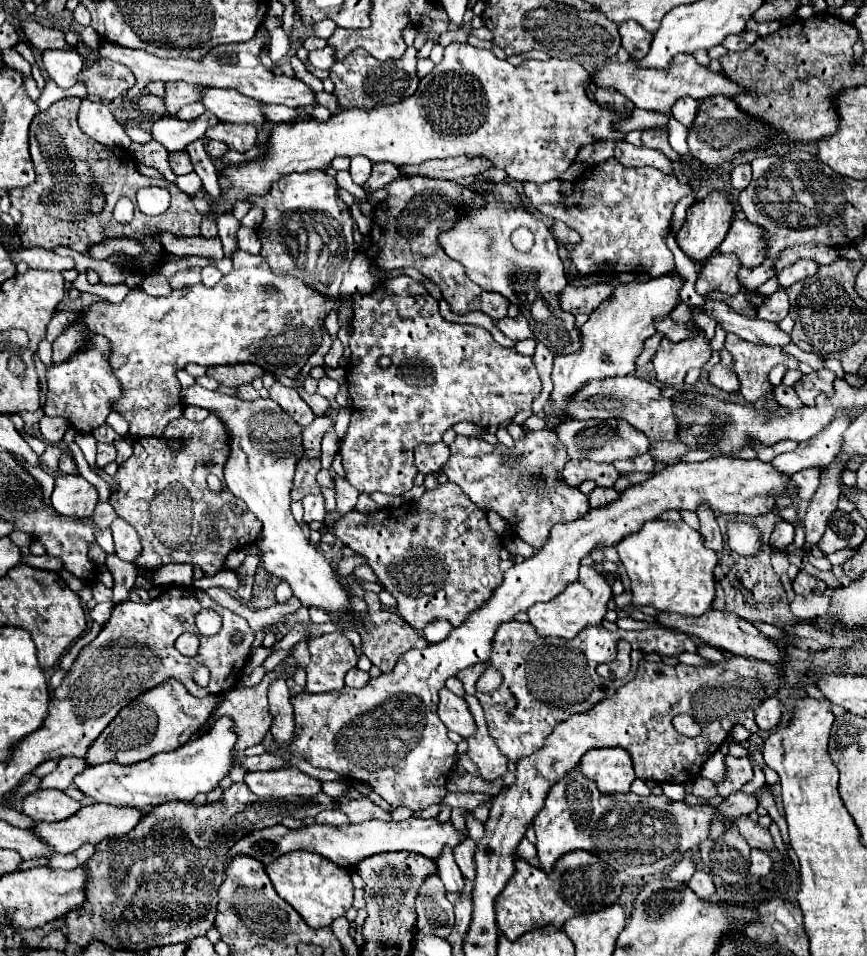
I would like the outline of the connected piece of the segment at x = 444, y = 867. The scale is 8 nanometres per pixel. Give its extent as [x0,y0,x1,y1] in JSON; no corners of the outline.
[436,851,464,893]

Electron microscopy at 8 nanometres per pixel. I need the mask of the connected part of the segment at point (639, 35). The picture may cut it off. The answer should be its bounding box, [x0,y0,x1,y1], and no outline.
[620,21,652,59]

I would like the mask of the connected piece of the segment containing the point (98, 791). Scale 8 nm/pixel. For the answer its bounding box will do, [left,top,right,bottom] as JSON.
[74,715,238,811]

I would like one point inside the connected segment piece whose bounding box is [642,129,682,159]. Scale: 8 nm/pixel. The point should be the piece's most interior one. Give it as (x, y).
(657, 139)

